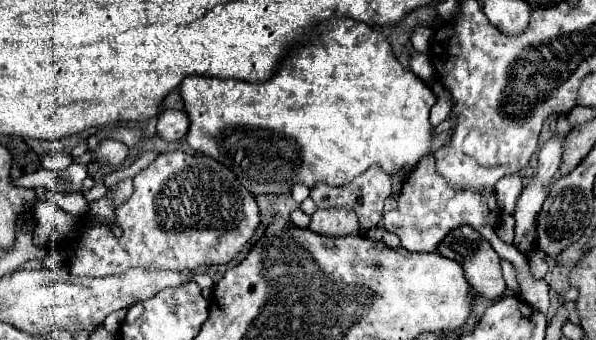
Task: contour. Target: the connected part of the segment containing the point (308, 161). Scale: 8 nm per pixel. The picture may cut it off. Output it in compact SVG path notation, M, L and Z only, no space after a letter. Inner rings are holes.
M332 20L332 24L324 24L318 28L318 32L312 36L314 40L308 40L308 44L302 44L296 48L280 66L280 74L276 74L272 80L260 84L260 82L242 82L234 78L214 78L214 76L188 76L180 84L180 94L186 104L186 112L190 118L190 132L188 132L188 144L196 152L202 152L222 164L226 164L238 180L244 184L246 190L250 190L254 196L262 194L288 194L296 184L304 184L306 188L314 188L316 184L330 184L334 188L350 184L356 176L366 172L370 166L382 168L386 174L404 174L406 170L414 170L416 164L432 154L432 144L434 144L434 128L428 122L428 112L436 104L436 94L410 70L402 68L400 62L396 60L396 54L386 40L382 32L376 28L370 28L362 22L354 20Z

